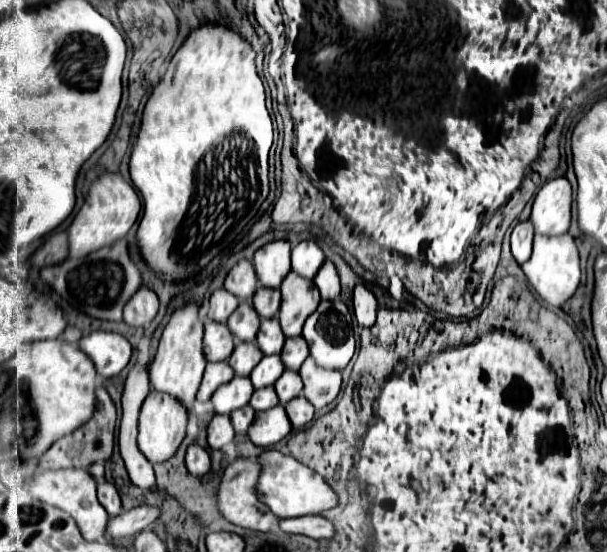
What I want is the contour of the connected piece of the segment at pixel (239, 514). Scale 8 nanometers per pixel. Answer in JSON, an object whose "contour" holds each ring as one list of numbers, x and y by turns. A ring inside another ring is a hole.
{"contour":[[236,458,224,470,224,476,222,476,220,484,216,486,216,508,228,522,232,522,240,528,268,532,268,530,276,528,278,516,274,516,266,506,262,506,254,496,254,484,258,480,258,472,260,472,260,464,256,460,252,462,250,458]]}

